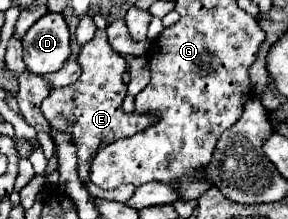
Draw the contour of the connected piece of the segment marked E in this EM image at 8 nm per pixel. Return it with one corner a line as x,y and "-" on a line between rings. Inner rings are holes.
96,29
94,37
82,47
78,63
82,65
82,77
70,87
50,91
50,95
42,103
42,113
54,129
60,129
60,131
66,131
72,135
74,145
78,149
78,175
80,175
82,183
86,183
88,191
94,197
124,203
126,199
132,197
136,187
134,185
122,185
122,187
116,187
112,191
104,191
104,189
96,187
94,183
90,185
90,163
92,163
94,155
102,147
106,147
110,141
118,141
122,137
130,137
130,135
146,129
148,125
156,123
158,115
152,115
152,113
142,115
136,111
134,113
122,111
122,101
126,97
126,83
122,81
122,73
126,71
128,63
122,55
118,55
110,47
104,29

